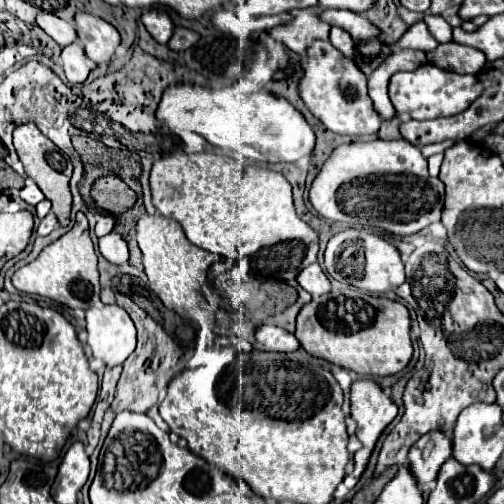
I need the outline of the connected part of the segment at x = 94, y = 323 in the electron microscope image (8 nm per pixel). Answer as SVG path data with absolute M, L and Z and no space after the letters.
M116 304L92 306L86 310L86 318L88 318L88 346L92 350L92 356L106 362L108 368L122 364L134 352L136 328L124 308L120 308Z

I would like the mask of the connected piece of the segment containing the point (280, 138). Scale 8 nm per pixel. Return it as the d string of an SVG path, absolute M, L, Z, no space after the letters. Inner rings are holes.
M232 84L228 88L202 88L202 86L168 86L160 100L156 118L166 122L172 130L186 128L204 136L212 146L234 150L248 160L256 162L298 162L304 156L312 156L316 136L304 116L284 98L266 92L256 84ZM212 92L224 98L214 98Z

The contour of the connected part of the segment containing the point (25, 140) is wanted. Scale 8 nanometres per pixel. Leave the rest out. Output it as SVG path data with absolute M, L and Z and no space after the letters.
M22 124L14 130L14 148L16 154L20 158L20 162L24 164L24 172L26 176L30 176L38 188L44 192L44 196L52 202L52 212L56 214L60 226L68 226L70 224L70 204L72 204L72 196L70 196L70 176L72 176L72 162L70 158L60 152L60 148L56 148L40 130L36 124Z

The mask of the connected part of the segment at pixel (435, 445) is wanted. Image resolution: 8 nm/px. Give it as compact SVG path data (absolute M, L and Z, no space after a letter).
M430 430L416 446L412 446L408 460L418 484L436 480L440 466L452 456L452 440L442 430Z

